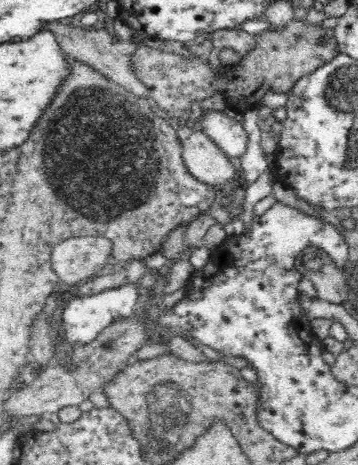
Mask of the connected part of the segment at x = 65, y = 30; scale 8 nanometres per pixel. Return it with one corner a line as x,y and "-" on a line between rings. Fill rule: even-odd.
61,19
53,22
41,22
41,31
48,31
55,36
59,46
69,60
79,61
81,65
95,69
101,76
112,80
120,88
126,89
135,97
148,98
148,88
135,77
135,73
129,67
131,61
129,61
128,54
137,46
137,43
131,41
126,43
113,42
113,38
107,30
88,29
81,26
76,20
66,21
-
124,51
126,51
127,60

